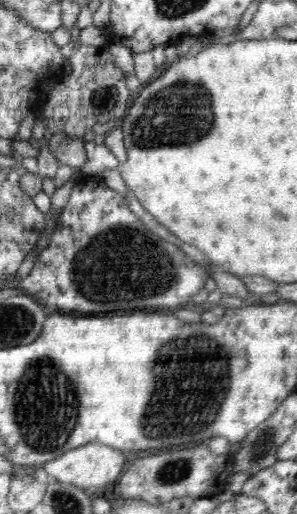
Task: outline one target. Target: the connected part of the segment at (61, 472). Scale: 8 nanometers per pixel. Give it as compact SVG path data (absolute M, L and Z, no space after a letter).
M93 442L85 446L76 447L64 455L45 463L42 467L51 479L61 483L71 483L91 493L100 493L111 481L115 481L125 465L126 452L115 449L103 443Z

